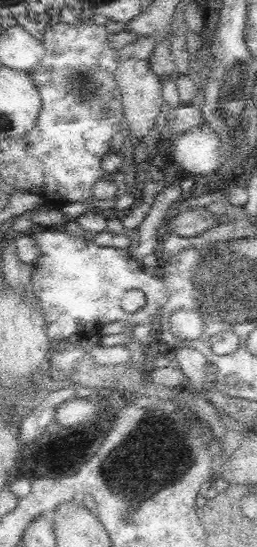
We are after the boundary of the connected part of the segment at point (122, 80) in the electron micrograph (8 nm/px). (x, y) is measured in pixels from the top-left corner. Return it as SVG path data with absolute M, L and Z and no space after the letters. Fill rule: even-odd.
M135 55L124 56L117 69L115 69L115 80L117 87L122 93L122 106L124 107L124 130L130 130L135 133L136 139L145 137L148 132L162 122L161 105L162 98L161 78L155 74L151 67L150 60L139 59Z

